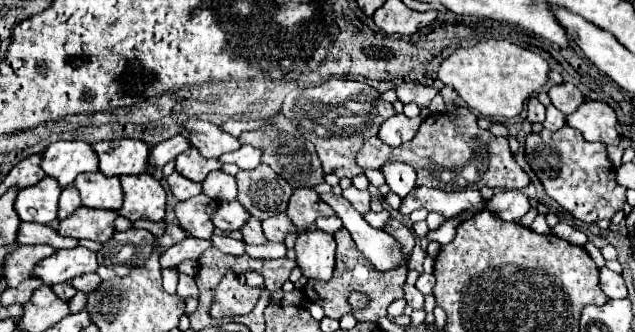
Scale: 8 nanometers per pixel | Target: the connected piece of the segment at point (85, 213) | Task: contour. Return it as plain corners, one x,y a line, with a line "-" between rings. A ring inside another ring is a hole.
79,207
71,217
59,223
59,233
77,239
91,239
99,243
107,243
115,233
115,219
119,217
117,211
105,209
89,209

